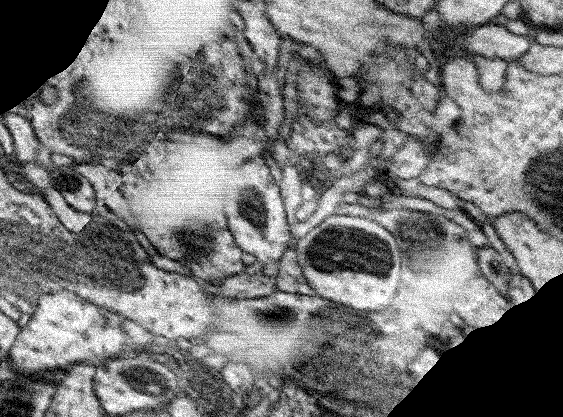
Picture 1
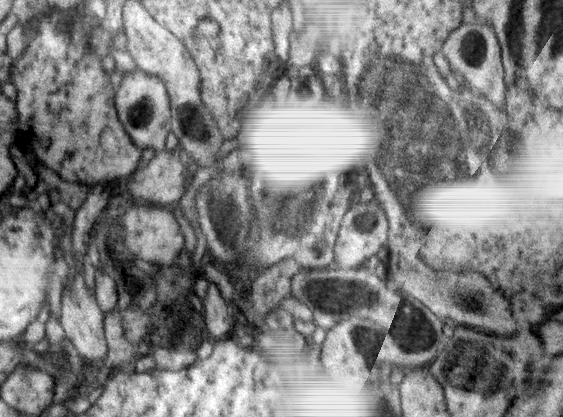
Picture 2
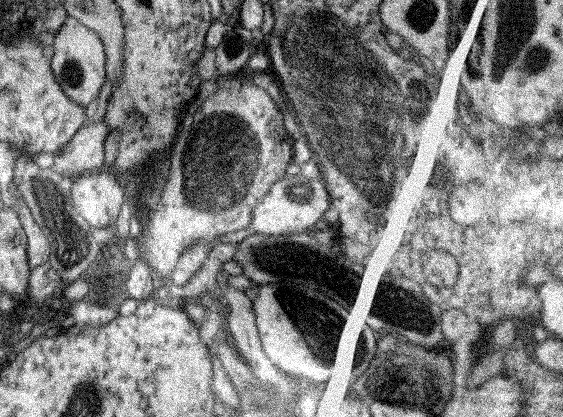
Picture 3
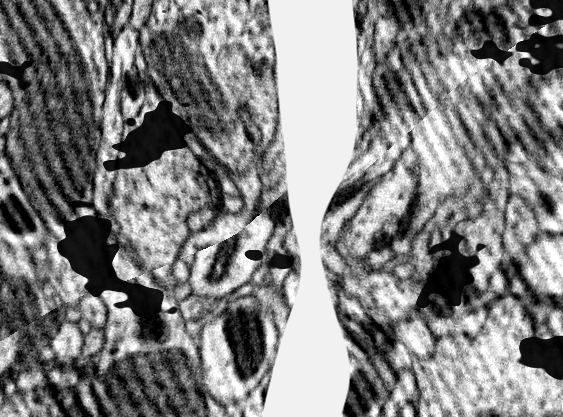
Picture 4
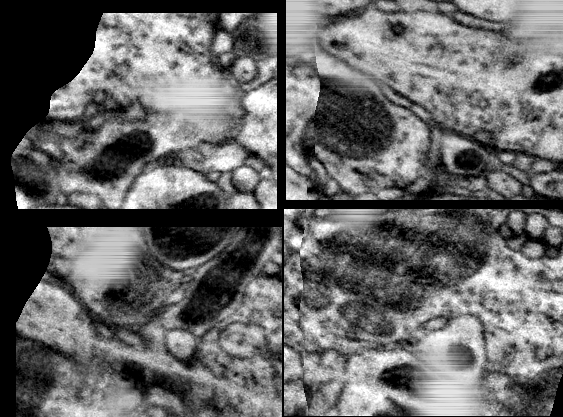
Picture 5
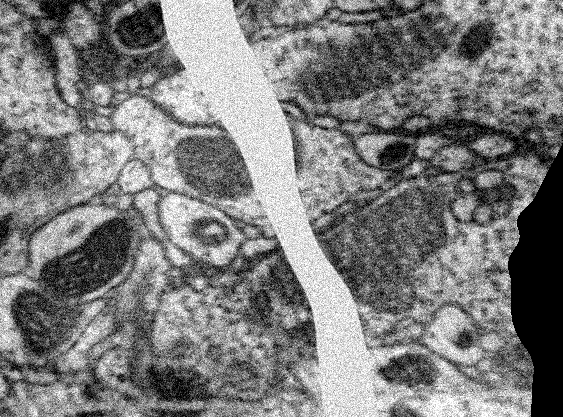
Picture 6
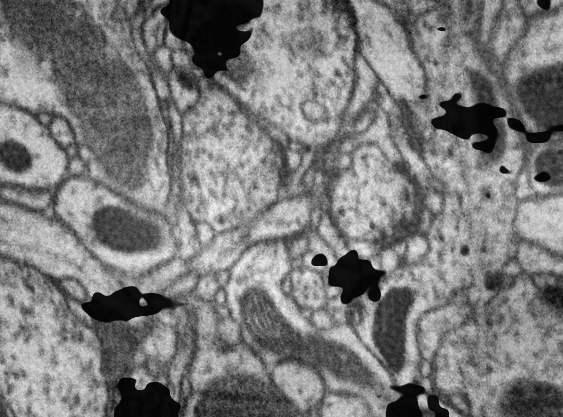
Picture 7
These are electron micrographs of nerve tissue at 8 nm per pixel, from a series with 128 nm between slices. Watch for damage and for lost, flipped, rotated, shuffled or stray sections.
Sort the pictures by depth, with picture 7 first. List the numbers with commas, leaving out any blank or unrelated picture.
7, 4, 1, 6, 5, 3, 2

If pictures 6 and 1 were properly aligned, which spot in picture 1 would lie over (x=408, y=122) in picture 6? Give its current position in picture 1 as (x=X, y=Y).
(x=44, y=192)

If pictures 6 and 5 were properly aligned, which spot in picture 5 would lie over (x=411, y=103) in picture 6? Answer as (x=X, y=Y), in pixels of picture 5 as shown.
(x=502, y=111)

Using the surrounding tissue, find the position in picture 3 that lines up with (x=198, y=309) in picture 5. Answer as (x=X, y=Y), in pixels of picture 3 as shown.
(x=403, y=309)

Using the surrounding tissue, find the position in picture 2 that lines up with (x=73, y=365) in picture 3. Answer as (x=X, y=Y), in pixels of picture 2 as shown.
(x=148, y=408)

